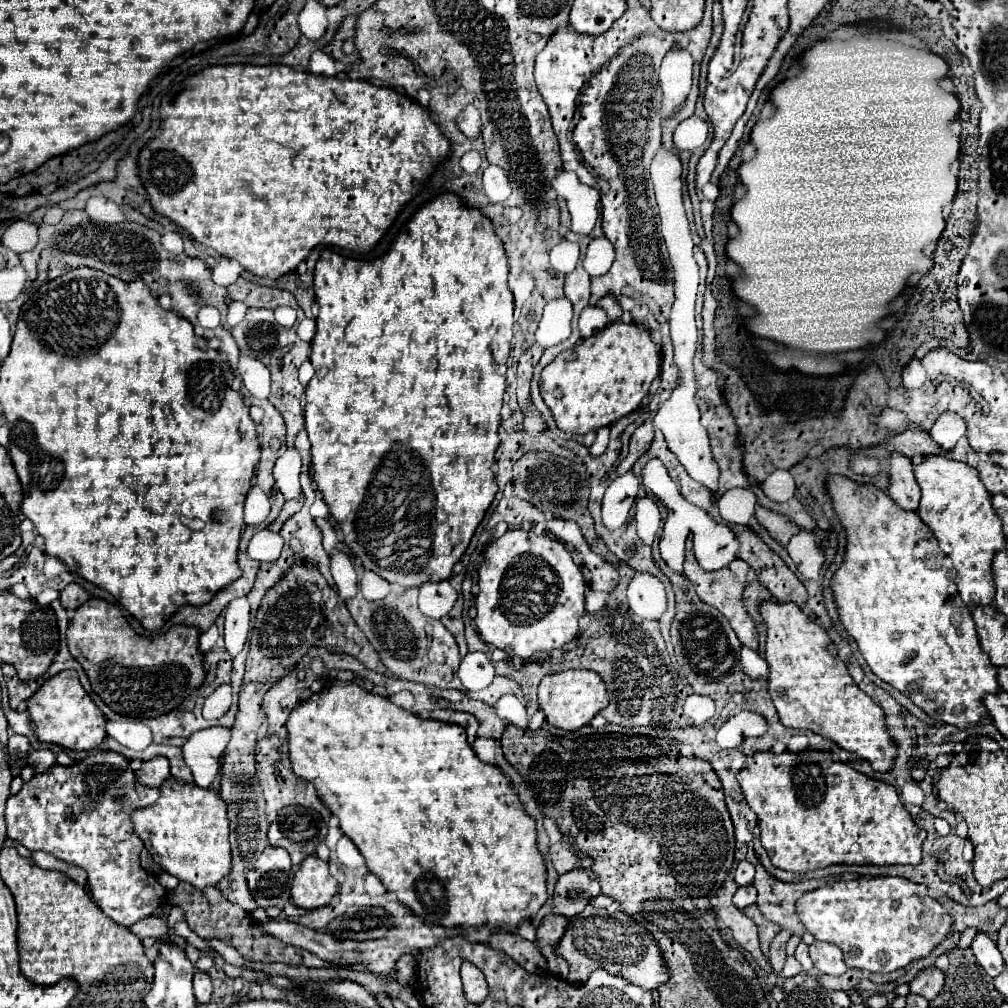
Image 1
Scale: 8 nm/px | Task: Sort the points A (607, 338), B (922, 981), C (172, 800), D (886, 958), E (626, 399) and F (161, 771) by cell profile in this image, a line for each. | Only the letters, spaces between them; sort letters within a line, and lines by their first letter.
A E
B
C
D
F

